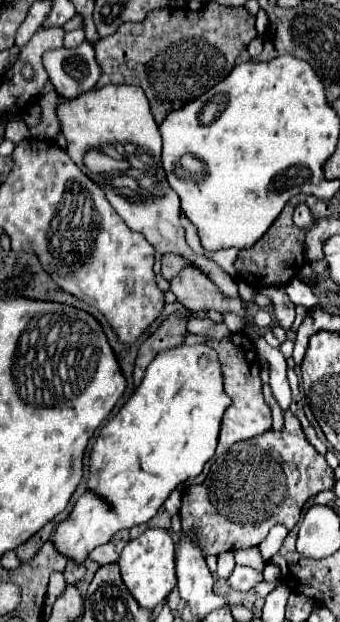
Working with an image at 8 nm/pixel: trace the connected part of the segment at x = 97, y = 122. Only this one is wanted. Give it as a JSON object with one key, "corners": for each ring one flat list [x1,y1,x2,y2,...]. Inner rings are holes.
{"corners":[[105,85,101,89,85,91,75,99,63,99,57,105,57,119,67,141,67,155,93,183,97,183,105,191,113,209,133,231,143,233,157,253,175,253,189,259,189,263,197,265,197,269,205,277,209,277,225,295,239,295,235,279,205,255,193,253,185,241,185,229,179,221,179,197,165,179,165,171,161,167,159,127,149,111,149,101,145,99,141,87],[91,149,103,153,109,159,115,159,113,163,109,163,109,169,105,169,103,173,93,173,83,163,85,153]]}

